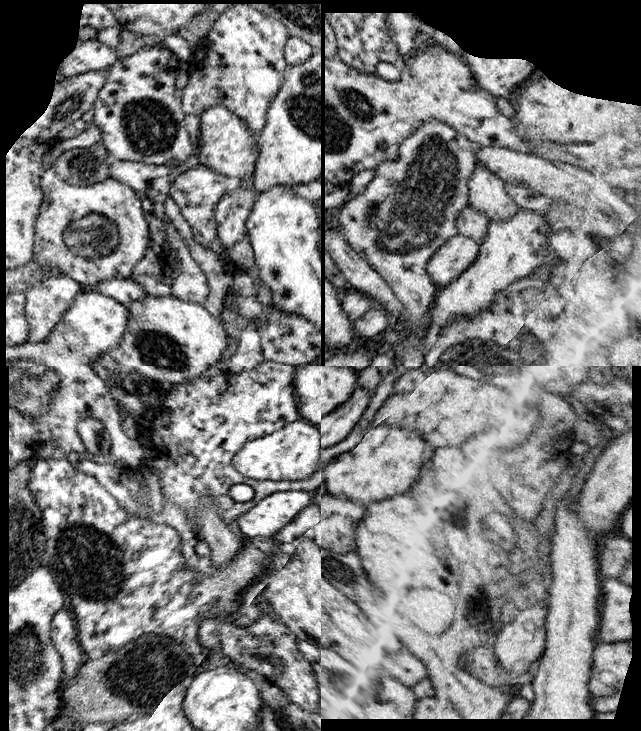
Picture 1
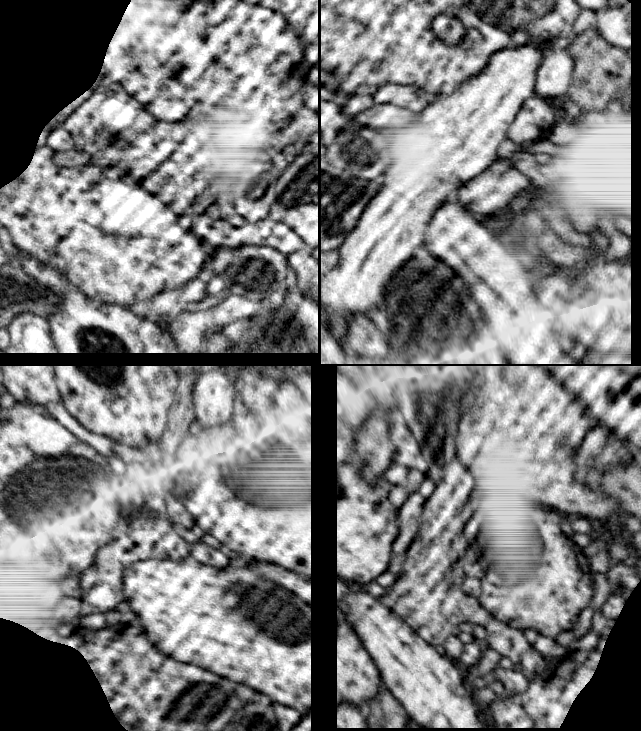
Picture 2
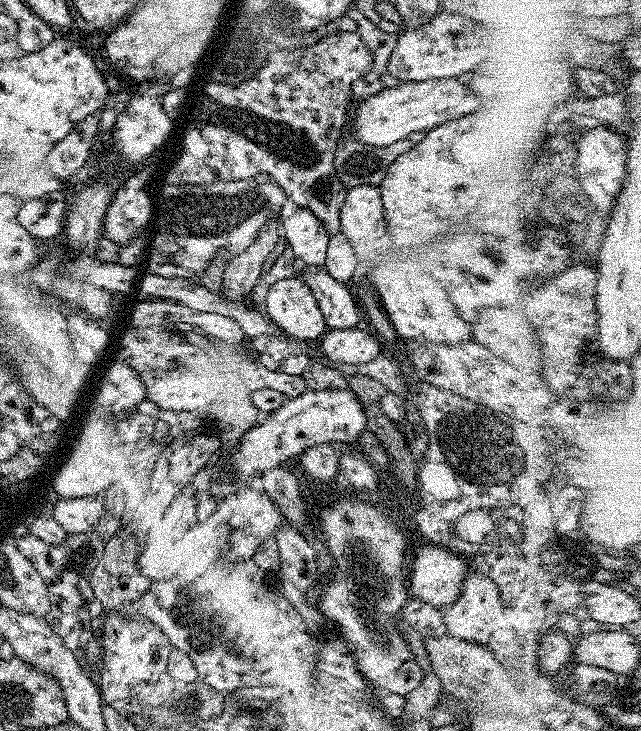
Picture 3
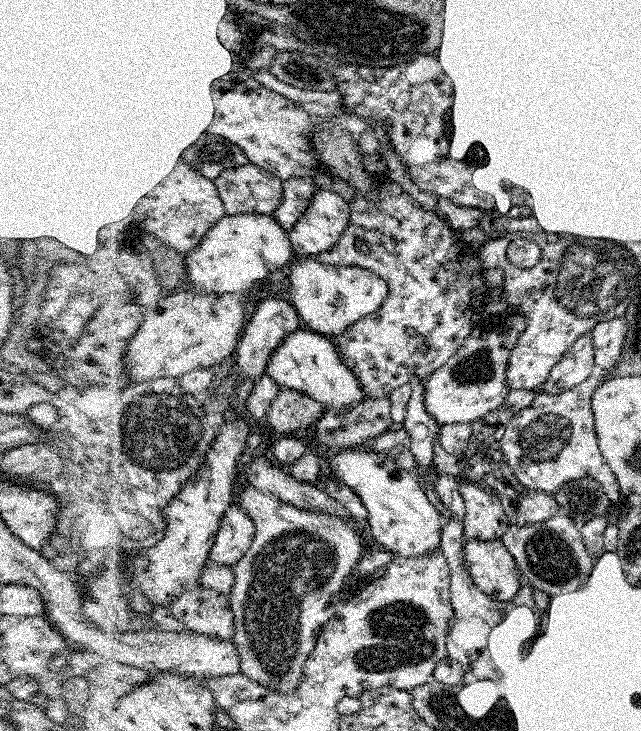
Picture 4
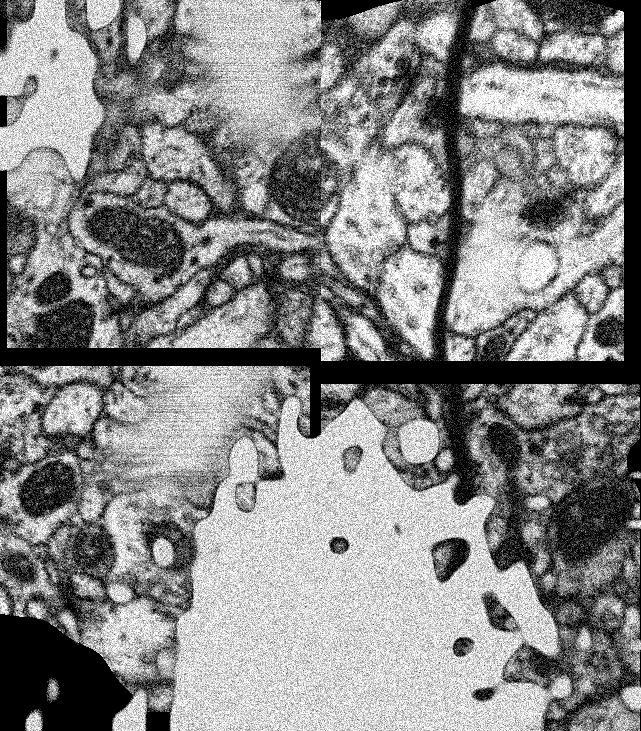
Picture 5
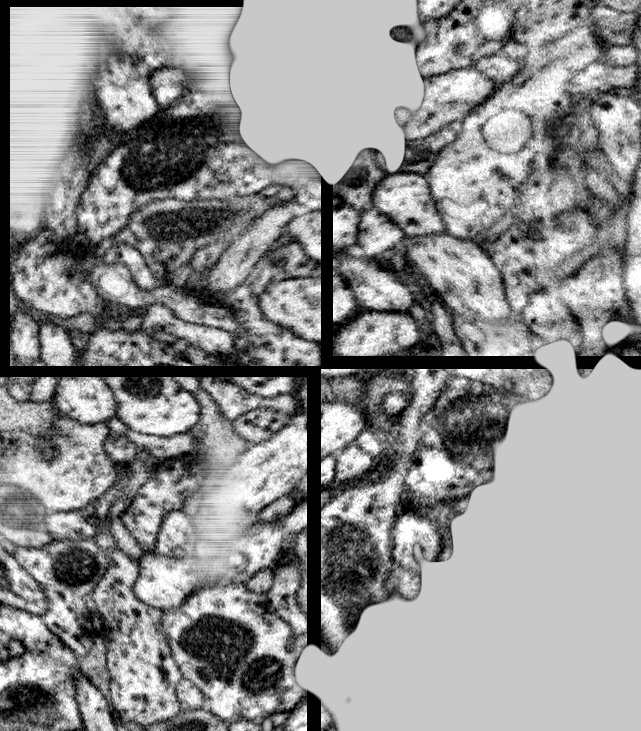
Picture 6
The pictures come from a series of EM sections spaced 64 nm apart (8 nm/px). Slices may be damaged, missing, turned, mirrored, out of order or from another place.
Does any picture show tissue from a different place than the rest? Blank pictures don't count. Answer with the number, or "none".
2

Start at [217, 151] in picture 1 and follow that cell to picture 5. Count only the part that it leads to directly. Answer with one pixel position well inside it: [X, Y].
[75, 407]

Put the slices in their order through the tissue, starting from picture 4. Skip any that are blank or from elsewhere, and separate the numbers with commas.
4, 1, 5, 6, 3

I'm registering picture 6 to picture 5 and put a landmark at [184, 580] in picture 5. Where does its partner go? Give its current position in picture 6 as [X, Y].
[20, 432]

